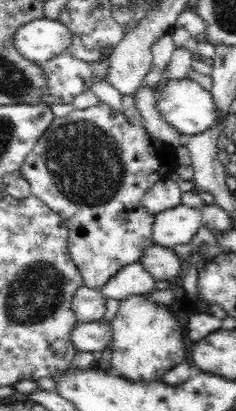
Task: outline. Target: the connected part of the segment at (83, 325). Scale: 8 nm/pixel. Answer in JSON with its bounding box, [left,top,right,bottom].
[70,319,112,352]

